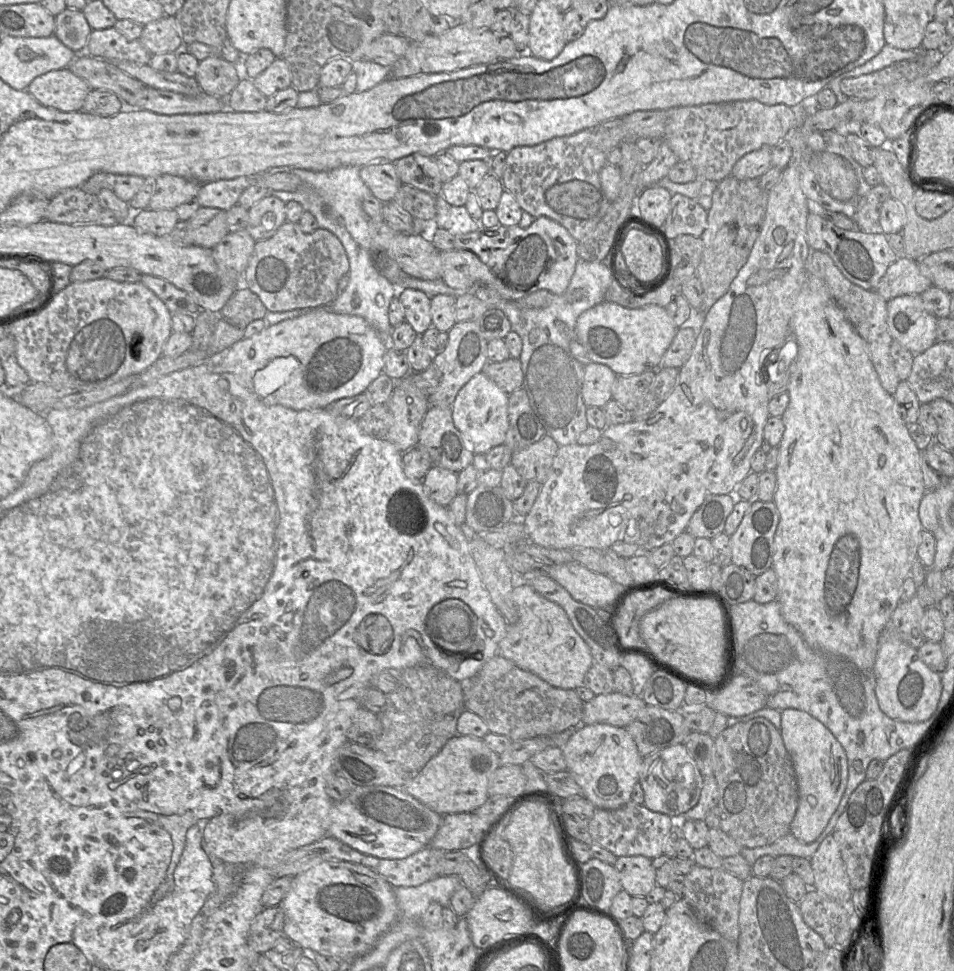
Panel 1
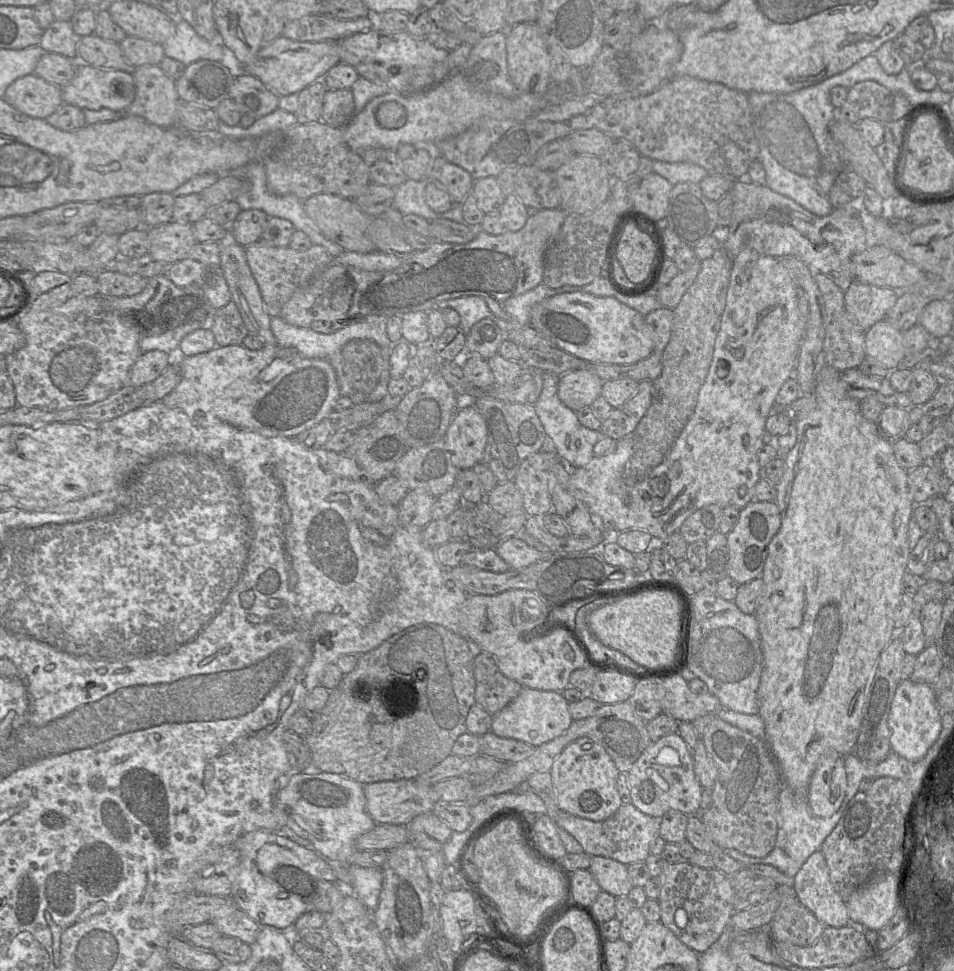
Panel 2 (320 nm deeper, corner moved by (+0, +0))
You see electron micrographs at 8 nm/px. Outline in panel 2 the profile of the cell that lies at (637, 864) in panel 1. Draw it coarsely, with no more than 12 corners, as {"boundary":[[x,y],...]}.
{"boundary":[[592,856],[589,870],[601,890],[615,897],[633,887],[627,865]]}

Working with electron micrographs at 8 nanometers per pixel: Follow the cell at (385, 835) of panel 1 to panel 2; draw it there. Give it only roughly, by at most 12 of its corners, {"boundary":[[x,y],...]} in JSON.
{"boundary":[[292,772],[276,803],[283,826],[324,859],[348,864],[376,824],[364,785]]}

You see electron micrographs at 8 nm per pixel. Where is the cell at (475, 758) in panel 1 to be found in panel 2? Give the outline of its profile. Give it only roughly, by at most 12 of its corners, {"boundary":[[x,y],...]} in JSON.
{"boundary":[[414,779],[363,785],[376,824],[406,826],[432,812],[433,785]]}

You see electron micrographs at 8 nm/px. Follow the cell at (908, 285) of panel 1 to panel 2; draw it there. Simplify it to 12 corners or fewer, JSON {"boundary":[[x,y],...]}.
{"boundary":[[854,280],[844,303],[867,331],[886,318],[899,291]]}

